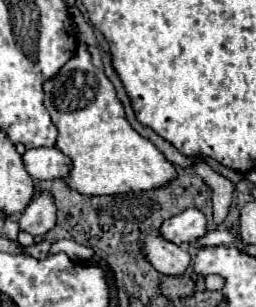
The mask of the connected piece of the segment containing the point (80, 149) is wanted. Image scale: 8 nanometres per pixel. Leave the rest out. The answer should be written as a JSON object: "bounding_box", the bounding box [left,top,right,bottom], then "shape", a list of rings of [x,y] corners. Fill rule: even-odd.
{"bounding_box":[43,45,175,195],"shape":[[[79,45],[61,71],[43,83],[43,103],[59,131],[55,147],[71,159],[71,171],[65,177],[69,189],[81,195],[119,195],[149,191],[175,177],[175,167],[163,153],[129,125],[111,81],[91,63],[85,45]]]}

